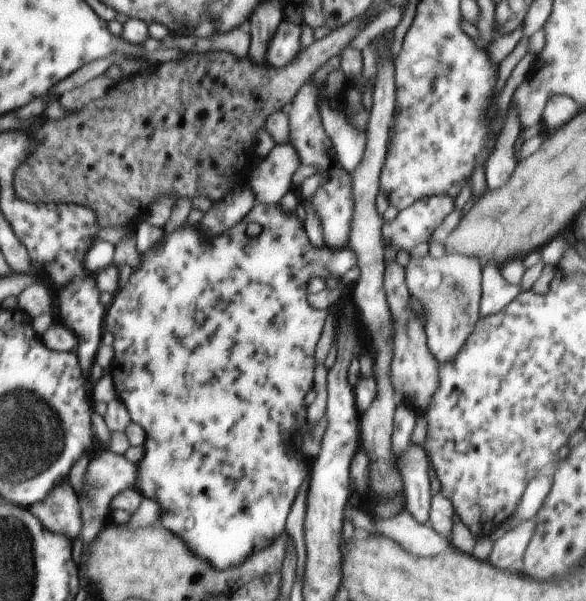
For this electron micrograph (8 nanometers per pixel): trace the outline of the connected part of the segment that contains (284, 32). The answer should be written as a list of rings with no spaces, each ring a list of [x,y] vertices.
[[[282,21],[277,27],[273,39],[269,41],[269,47],[265,53],[268,65],[279,69],[279,67],[285,67],[295,61],[302,49],[301,34],[299,25]]]

